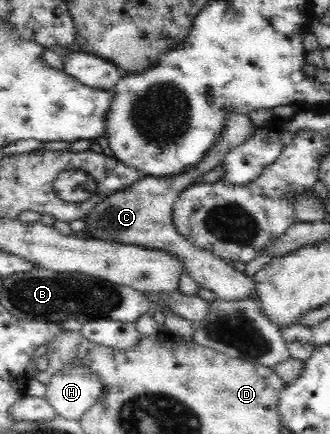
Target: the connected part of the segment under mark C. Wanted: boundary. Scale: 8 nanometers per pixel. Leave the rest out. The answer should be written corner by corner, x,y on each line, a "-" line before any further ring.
232,113
224,123
224,131
220,133
216,145
208,150
194,168
178,172
170,176
143,175
136,183
126,186
123,190
112,192
101,199
87,213
84,222
83,235
98,241
119,242
120,245
138,245
144,249
163,250
183,262
184,272
188,274
200,288
214,292
216,298
226,301
240,301
244,297
256,297
256,285
244,273
236,271
228,262
206,252
188,242
172,221
172,209
176,198
196,179
212,171
230,149
244,145
248,137
252,137
256,127
249,117

